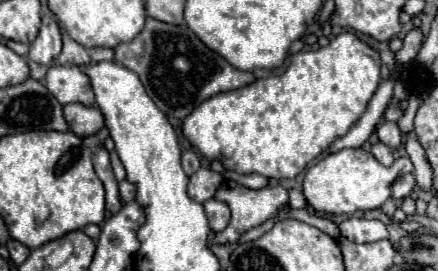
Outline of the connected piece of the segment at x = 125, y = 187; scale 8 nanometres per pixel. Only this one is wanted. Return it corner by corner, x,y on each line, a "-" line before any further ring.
122,180
120,182
120,200
122,200
122,204
132,202
134,198
136,198
136,186
130,184
128,180

